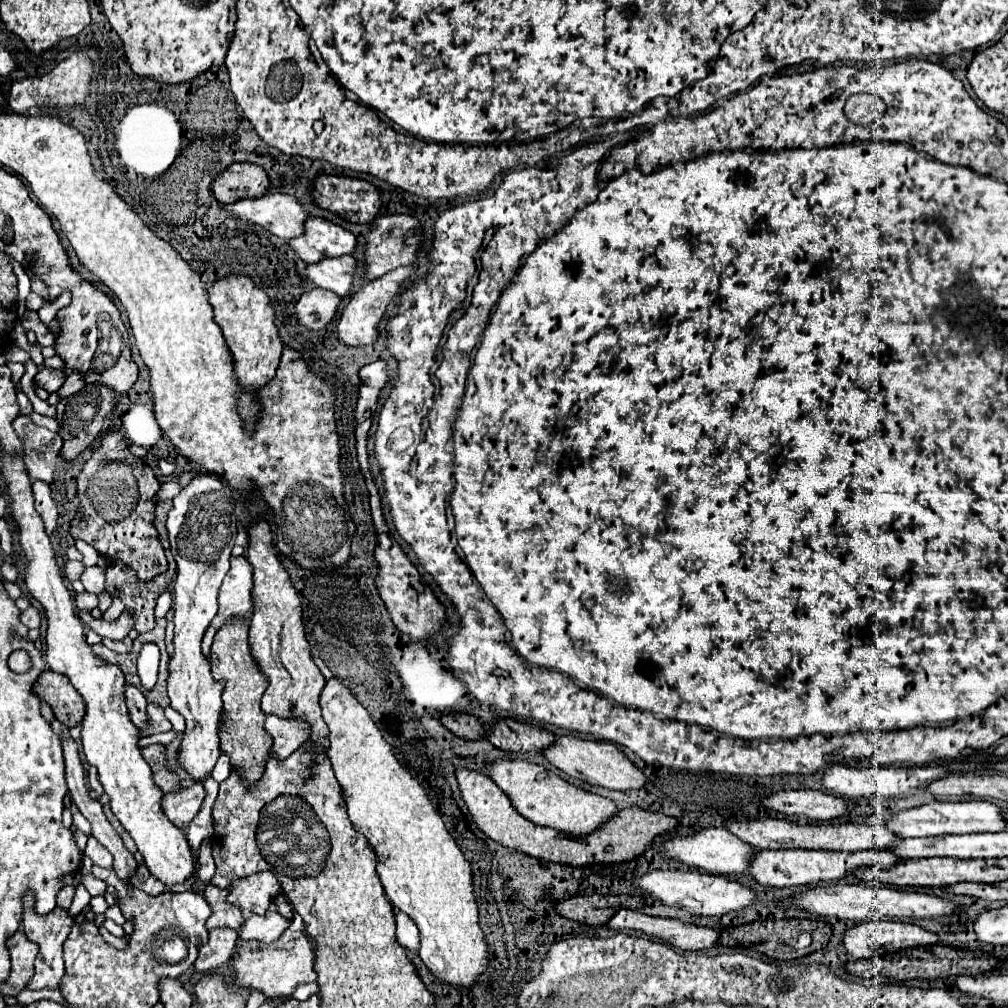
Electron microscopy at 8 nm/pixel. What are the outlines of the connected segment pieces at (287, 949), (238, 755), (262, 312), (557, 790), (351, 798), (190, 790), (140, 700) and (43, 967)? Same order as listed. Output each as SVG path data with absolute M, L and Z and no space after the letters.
M287 929L279 941L273 943L259 943L259 941L239 941L233 955L233 971L235 971L235 985L247 989L261 989L267 997L275 995L291 995L297 985L301 983L317 983L315 965L315 943L307 935L305 929L291 931Z
M233 617L229 619L215 635L213 647L211 647L211 671L217 679L225 679L225 689L223 689L223 725L221 725L221 749L227 751L231 755L231 765L237 767L243 775L243 779L249 781L249 787L253 785L253 781L257 781L261 777L261 769L265 769L265 761L269 757L271 745L273 745L273 737L267 733L265 729L265 713L259 707L261 695L267 689L267 677L263 675L263 671L257 667L257 661L251 653L251 645L249 645L249 617Z
M229 273L217 279L209 287L209 301L215 311L215 321L223 331L225 343L235 359L235 375L249 391L257 391L261 385L273 379L279 365L283 341L275 327L275 309L269 295L245 273Z
M495 761L487 765L485 771L509 795L511 803L525 819L533 821L535 825L557 829L571 837L591 835L621 811L611 799L583 791L553 771L547 771L545 767L533 765L529 761Z
M329 679L321 691L321 709L323 719L331 731L329 739L329 759L335 771L337 781L343 787L343 795L347 801L347 813L351 821L367 835L369 843L375 847L379 855L379 877L385 887L387 897L393 907L407 913L419 927L421 949L419 957L427 965L427 969L443 983L453 987L473 987L479 977L489 967L489 949L485 943L483 929L479 925L479 909L473 895L473 873L471 863L463 857L455 839L449 835L443 819L433 809L429 797L417 779L407 773L399 761L395 759L389 743L381 737L367 709L353 697L353 693L339 681Z
M195 783L179 793L167 793L163 797L163 811L169 817L169 821L181 829L195 819L195 815L203 805L203 799L205 787L203 783Z
M127 685L125 689L127 697L127 709L131 719L139 729L149 729L149 717L147 717L147 699L141 695L141 691L133 685Z
M31 907L23 913L23 933L39 945L39 955L35 959L35 975L29 979L27 989L59 989L61 977L65 975L65 961L63 961L63 943L75 923L75 917L69 913L69 909L55 907L47 915L35 913Z

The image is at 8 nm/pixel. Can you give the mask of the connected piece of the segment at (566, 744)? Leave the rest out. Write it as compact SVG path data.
M557 737L555 743L543 751L543 755L563 773L575 779L583 779L591 785L599 785L605 789L641 789L647 783L643 771L639 771L623 751L619 751L613 743L605 741L591 741L591 739L577 739L577 737Z

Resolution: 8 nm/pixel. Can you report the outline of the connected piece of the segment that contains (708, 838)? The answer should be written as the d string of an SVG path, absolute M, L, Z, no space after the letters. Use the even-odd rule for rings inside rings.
M703 829L693 837L673 837L663 843L665 855L677 861L683 861L691 867L697 867L711 875L737 875L747 873L759 849L753 845L745 845L745 841L737 841L737 837L729 829Z

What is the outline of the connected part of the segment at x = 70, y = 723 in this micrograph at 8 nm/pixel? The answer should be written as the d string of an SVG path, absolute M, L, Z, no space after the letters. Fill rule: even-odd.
M45 671L35 685L35 693L51 705L53 715L69 729L81 725L85 713L85 701L71 687L65 675L55 671Z

